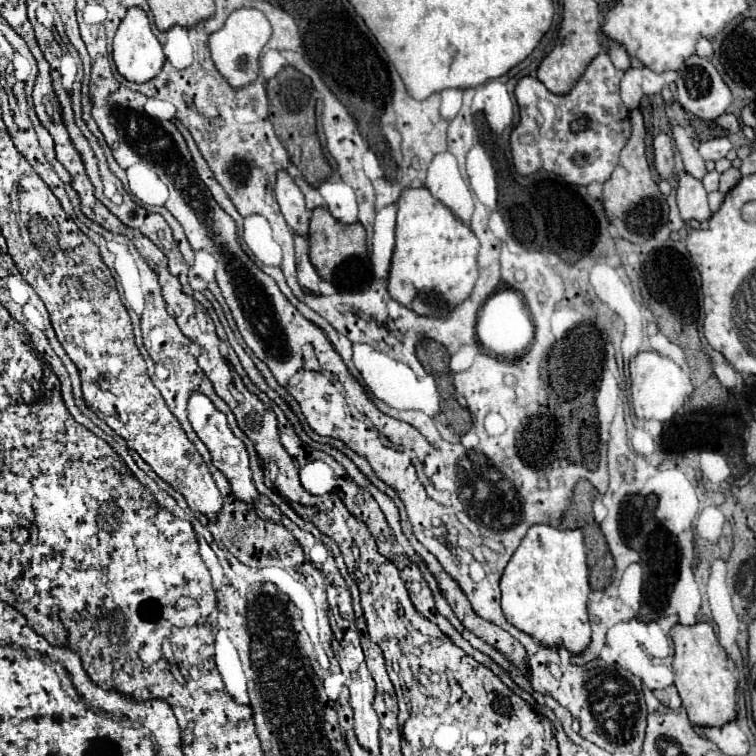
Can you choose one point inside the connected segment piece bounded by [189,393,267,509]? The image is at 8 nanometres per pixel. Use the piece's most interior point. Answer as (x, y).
(229, 455)

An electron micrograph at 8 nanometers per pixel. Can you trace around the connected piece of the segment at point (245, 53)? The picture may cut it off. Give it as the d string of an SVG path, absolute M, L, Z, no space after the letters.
M237 9L229 15L225 25L209 37L209 49L215 67L229 81L231 87L243 87L257 79L257 59L271 37L271 25L259 9Z

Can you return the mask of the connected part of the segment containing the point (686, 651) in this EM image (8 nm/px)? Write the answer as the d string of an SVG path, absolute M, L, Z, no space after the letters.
M699 621L693 627L675 625L671 629L671 637L675 643L673 671L675 671L675 687L683 701L683 707L697 727L723 727L737 719L737 677L735 665L725 653L725 649L717 643L713 627L705 621Z

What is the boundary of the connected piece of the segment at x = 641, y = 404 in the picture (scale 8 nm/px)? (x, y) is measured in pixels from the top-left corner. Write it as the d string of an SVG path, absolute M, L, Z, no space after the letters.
M655 351L639 353L629 363L631 373L631 401L633 411L639 419L657 419L657 421L669 421L689 399L693 393L693 385L687 373L683 373L669 357L663 357Z

